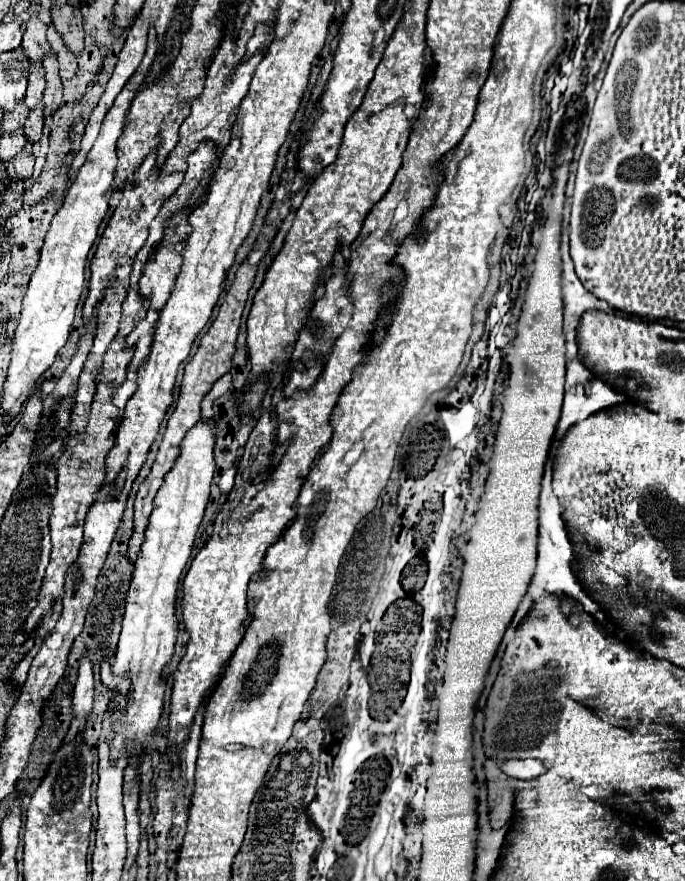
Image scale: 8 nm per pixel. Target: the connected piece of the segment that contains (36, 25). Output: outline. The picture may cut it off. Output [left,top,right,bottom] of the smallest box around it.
[22,17,50,63]

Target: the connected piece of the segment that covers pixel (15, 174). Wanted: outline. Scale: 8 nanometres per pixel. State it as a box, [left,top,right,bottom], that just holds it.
[6,147,34,179]

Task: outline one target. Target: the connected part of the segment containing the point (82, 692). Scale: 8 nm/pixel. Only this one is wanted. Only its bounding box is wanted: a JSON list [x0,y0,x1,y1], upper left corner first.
[72,651,94,715]

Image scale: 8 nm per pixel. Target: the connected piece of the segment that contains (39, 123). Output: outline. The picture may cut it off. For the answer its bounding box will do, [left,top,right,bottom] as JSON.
[24,101,44,143]

